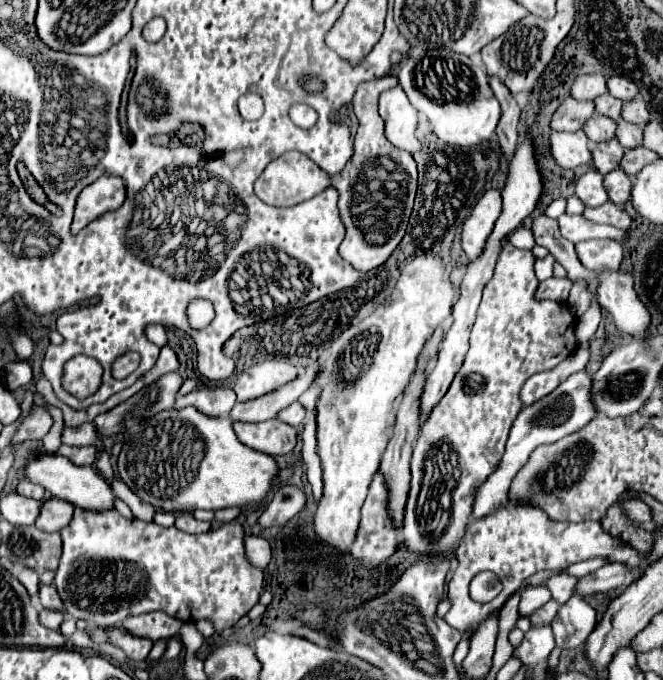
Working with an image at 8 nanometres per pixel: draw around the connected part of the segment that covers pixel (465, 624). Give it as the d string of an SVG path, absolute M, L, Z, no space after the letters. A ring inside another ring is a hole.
M507 501L505 507L497 507L497 511L489 513L487 517L471 521L467 527L465 543L459 545L455 557L459 565L453 573L453 579L449 581L447 597L451 601L451 609L445 615L445 621L459 633L477 631L479 625L489 619L489 615L503 609L503 605L521 589L527 577L539 571L557 571L581 559L593 557L603 557L609 563L629 563L629 567L637 567L637 563L641 563L641 557L623 541L607 535L601 529L599 521L551 521L543 511L537 511L537 507L529 507L529 503L513 505L511 501ZM479 571L493 571L503 583L503 591L499 593L499 597L483 605L475 603L469 597L469 583Z

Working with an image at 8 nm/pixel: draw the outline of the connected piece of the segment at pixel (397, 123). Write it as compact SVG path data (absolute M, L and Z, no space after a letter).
M401 85L383 91L379 97L379 115L385 121L385 135L397 147L409 153L421 149L415 127L417 127L417 109L409 103Z

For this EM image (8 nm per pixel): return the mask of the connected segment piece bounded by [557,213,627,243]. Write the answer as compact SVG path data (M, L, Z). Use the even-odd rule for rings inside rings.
M565 213L557 221L559 221L561 235L565 239L569 239L571 243L581 243L585 239L617 239L619 243L623 243L627 239L625 231L621 231L617 227L609 227L609 225L589 223L581 215L567 215Z

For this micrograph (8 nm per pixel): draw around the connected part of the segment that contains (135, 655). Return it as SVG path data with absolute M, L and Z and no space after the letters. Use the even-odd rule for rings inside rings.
M111 629L109 637L115 639L115 645L121 647L131 661L145 661L149 651L151 651L151 647L153 647L153 641L133 637L123 629Z

